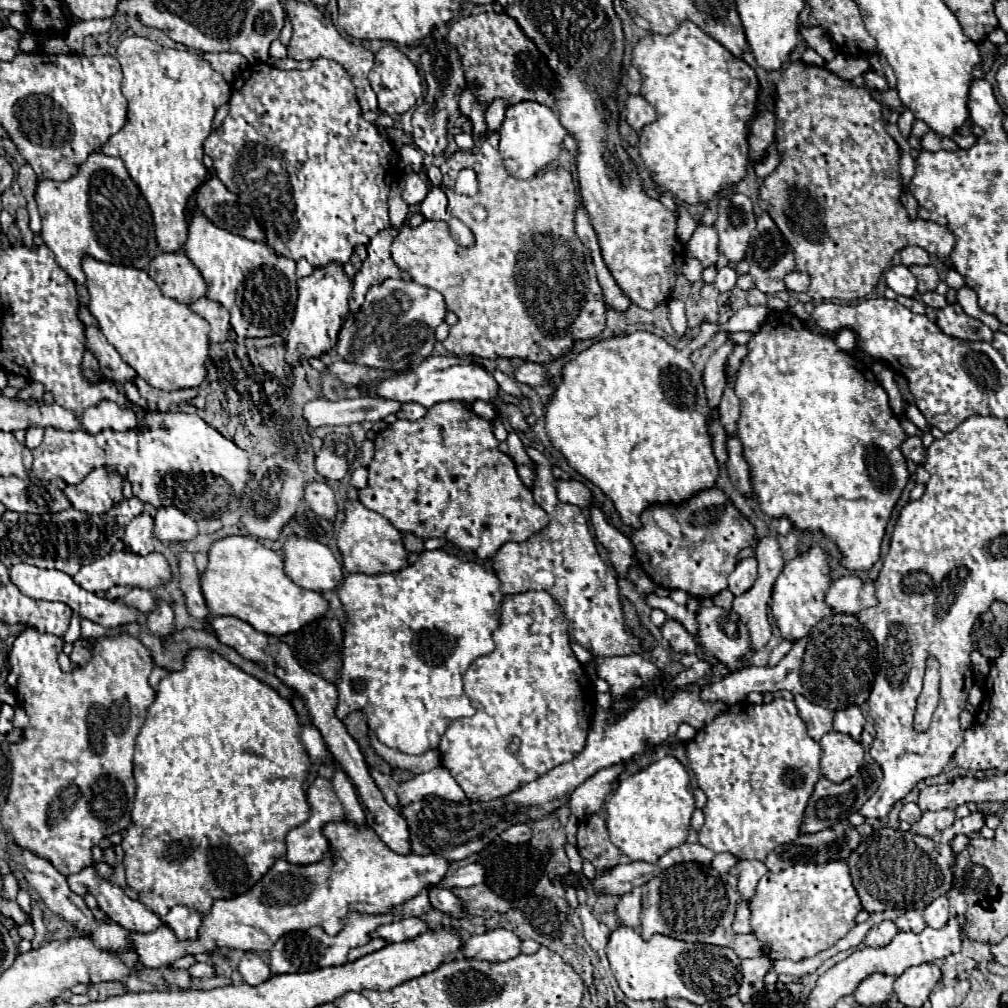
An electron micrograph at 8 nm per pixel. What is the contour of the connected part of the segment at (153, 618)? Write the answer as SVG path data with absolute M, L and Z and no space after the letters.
M159 598L159 604L153 612L149 612L149 622L147 628L153 632L153 636L159 636L161 640L165 640L165 636L171 636L175 632L175 616L171 606Z

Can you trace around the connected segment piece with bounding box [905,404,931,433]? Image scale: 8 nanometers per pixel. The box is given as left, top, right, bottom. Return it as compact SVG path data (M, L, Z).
M914 404L907 405L905 414L906 417L911 420L924 433L930 431L931 426L928 424L924 416L919 412L918 408Z

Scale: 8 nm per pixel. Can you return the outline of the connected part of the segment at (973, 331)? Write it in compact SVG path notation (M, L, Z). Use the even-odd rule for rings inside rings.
M949 304L939 310L937 314L937 326L949 334L957 336L961 340L993 340L991 328L987 328L983 322L967 316L959 304ZM943 316L943 320L941 320Z

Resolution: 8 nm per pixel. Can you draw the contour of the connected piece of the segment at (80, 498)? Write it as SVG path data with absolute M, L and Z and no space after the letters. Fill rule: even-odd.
M111 468L93 470L81 484L67 486L63 492L75 510L85 514L105 514L113 504L121 504L123 478Z

